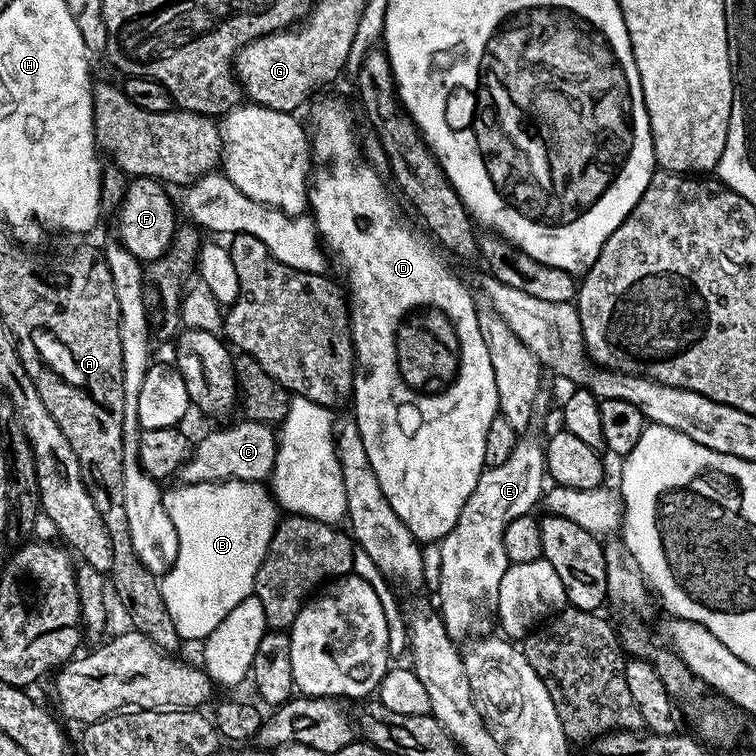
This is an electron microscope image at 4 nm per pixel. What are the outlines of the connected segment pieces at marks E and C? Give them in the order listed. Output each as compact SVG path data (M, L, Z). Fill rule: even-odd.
M528 438L517 439L514 454L510 454L510 458L502 462L502 466L485 468L478 478L478 486L474 486L474 494L470 494L466 506L462 506L462 514L458 514L454 530L450 530L450 534L446 534L438 544L438 611L444 619L448 635L457 642L467 641L469 638L484 638L493 631L499 582L510 563L504 545L506 526L510 526L514 518L529 515L533 511L532 507L541 503L546 491L544 448L541 441L539 444L536 440L524 439Z
M247 418L241 421L241 424L232 424L229 428L206 433L197 444L195 441L188 461L178 473L180 484L218 484L221 480L264 482L271 477L278 443L273 425Z

